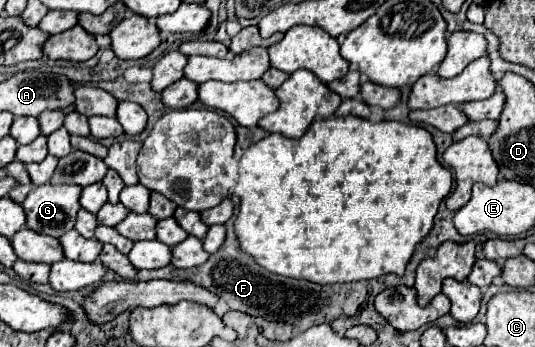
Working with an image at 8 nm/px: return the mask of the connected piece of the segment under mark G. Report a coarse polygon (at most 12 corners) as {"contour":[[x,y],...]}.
{"contour":[[42,184],[22,208],[26,228],[60,238],[74,228],[80,188]]}

